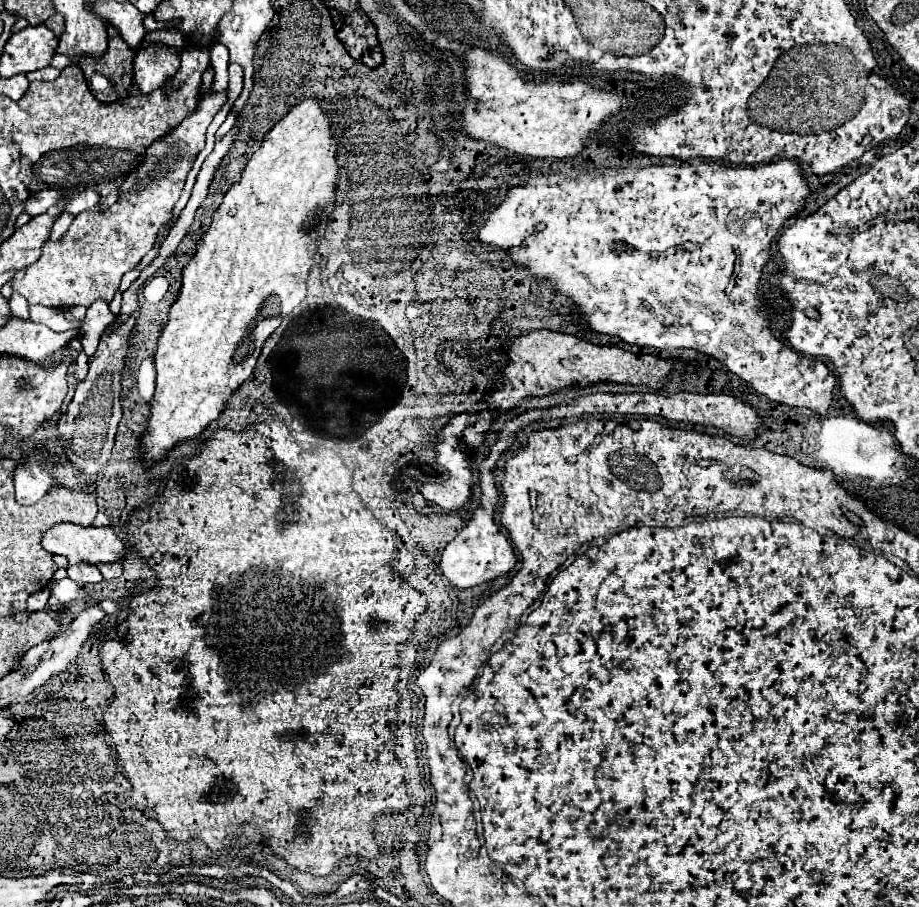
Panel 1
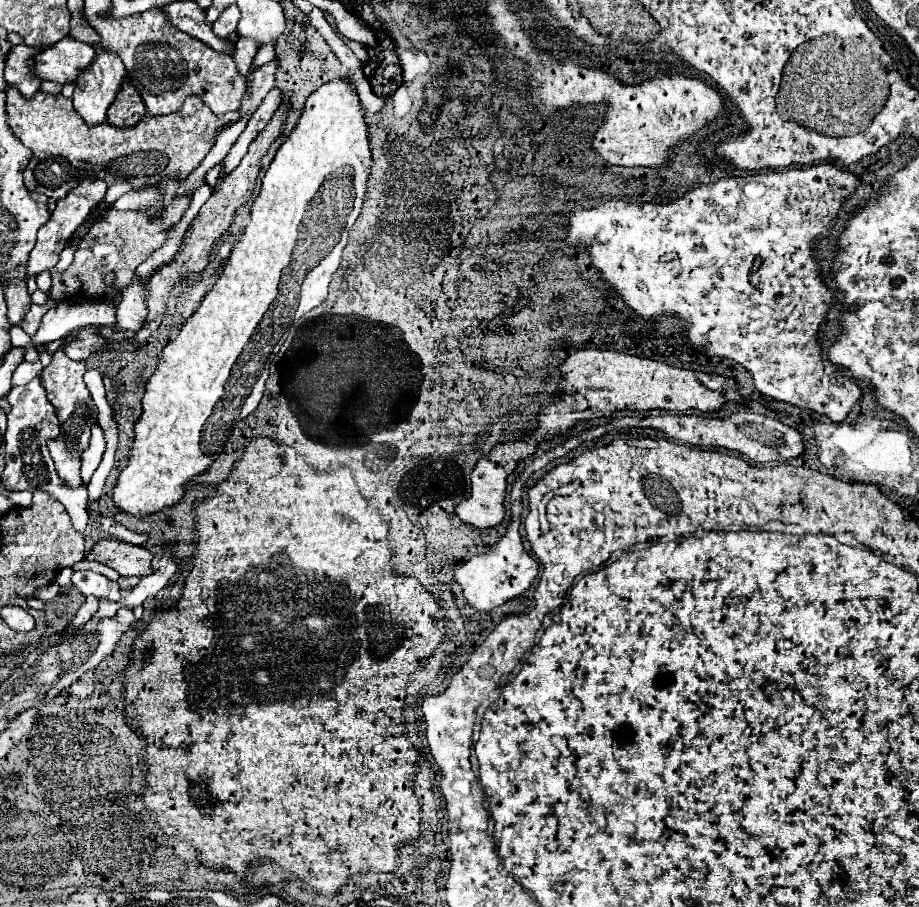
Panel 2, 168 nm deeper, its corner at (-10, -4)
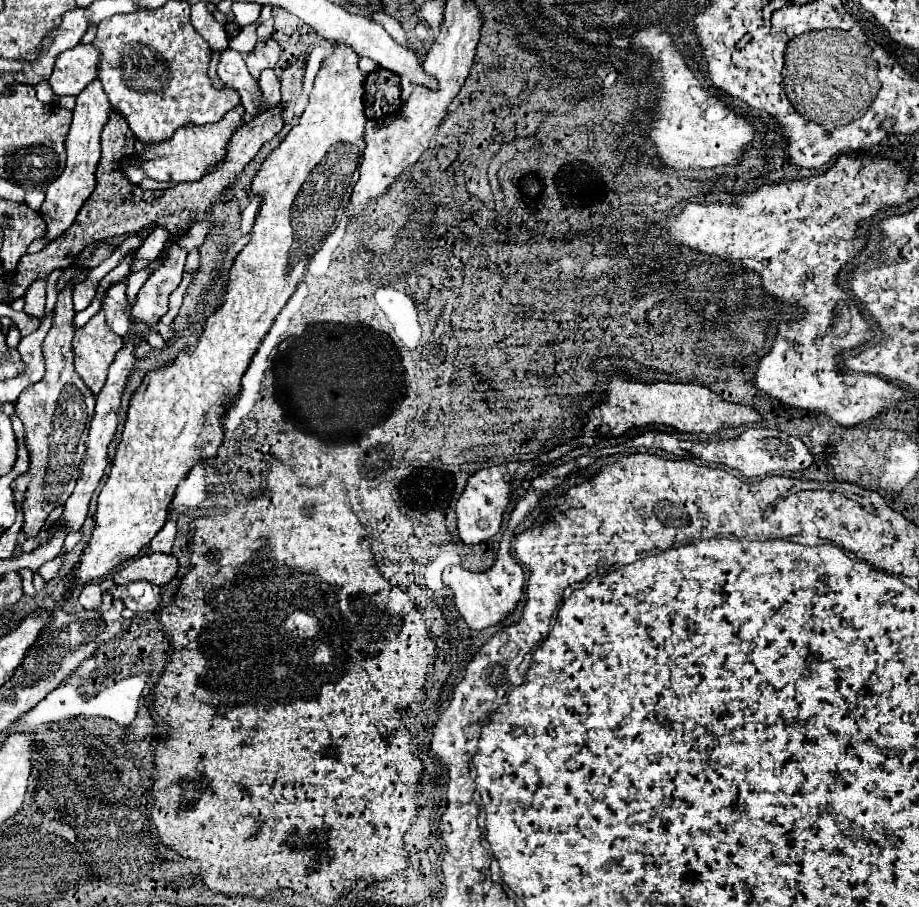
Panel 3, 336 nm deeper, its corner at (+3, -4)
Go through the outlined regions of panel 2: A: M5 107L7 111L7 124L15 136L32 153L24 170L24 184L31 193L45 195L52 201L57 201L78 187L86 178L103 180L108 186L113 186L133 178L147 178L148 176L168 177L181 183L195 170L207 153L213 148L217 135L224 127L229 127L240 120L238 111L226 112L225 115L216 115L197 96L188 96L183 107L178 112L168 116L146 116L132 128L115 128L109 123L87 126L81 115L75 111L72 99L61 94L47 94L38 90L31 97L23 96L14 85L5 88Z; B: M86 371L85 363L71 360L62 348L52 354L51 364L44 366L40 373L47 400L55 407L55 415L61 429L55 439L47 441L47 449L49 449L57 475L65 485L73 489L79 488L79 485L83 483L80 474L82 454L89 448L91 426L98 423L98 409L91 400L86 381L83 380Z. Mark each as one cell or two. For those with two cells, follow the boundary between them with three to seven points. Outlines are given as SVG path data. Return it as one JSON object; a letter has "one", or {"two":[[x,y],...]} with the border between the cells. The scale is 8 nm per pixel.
{"A":"one","B":"one"}

